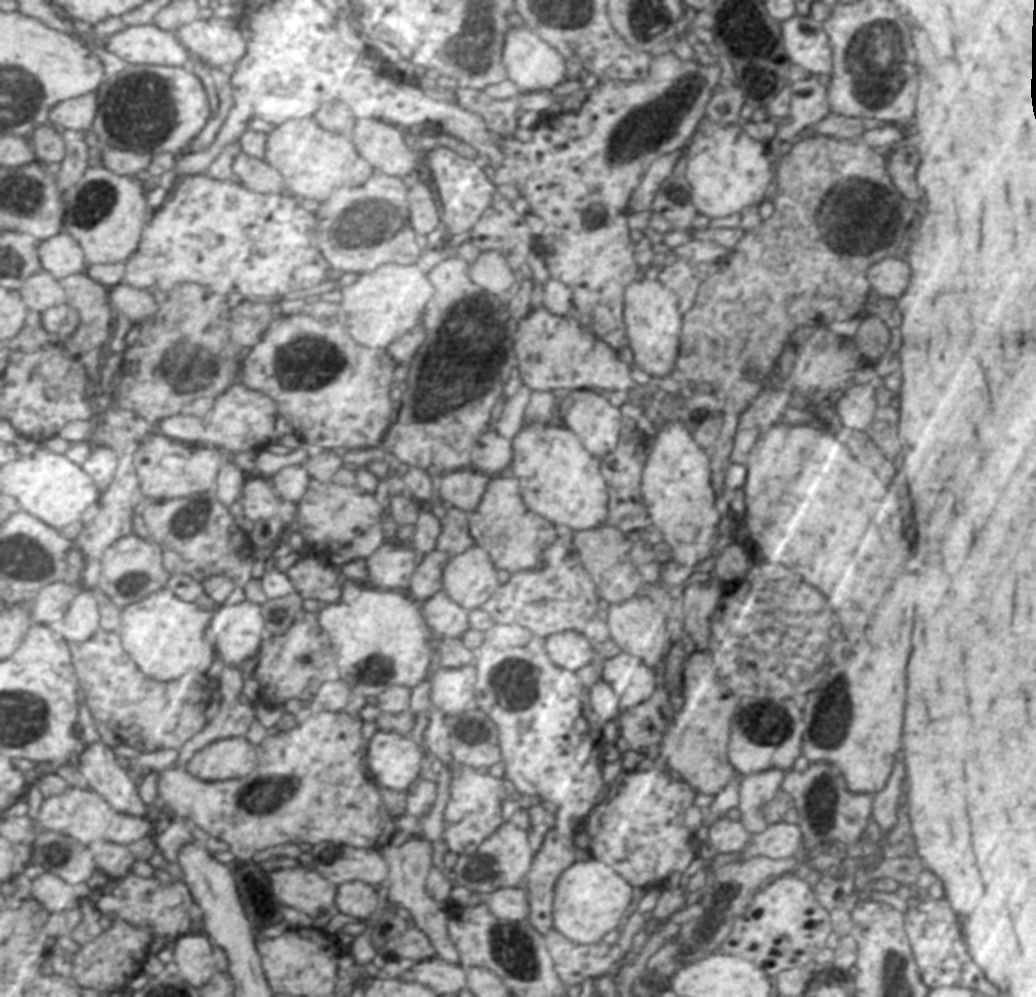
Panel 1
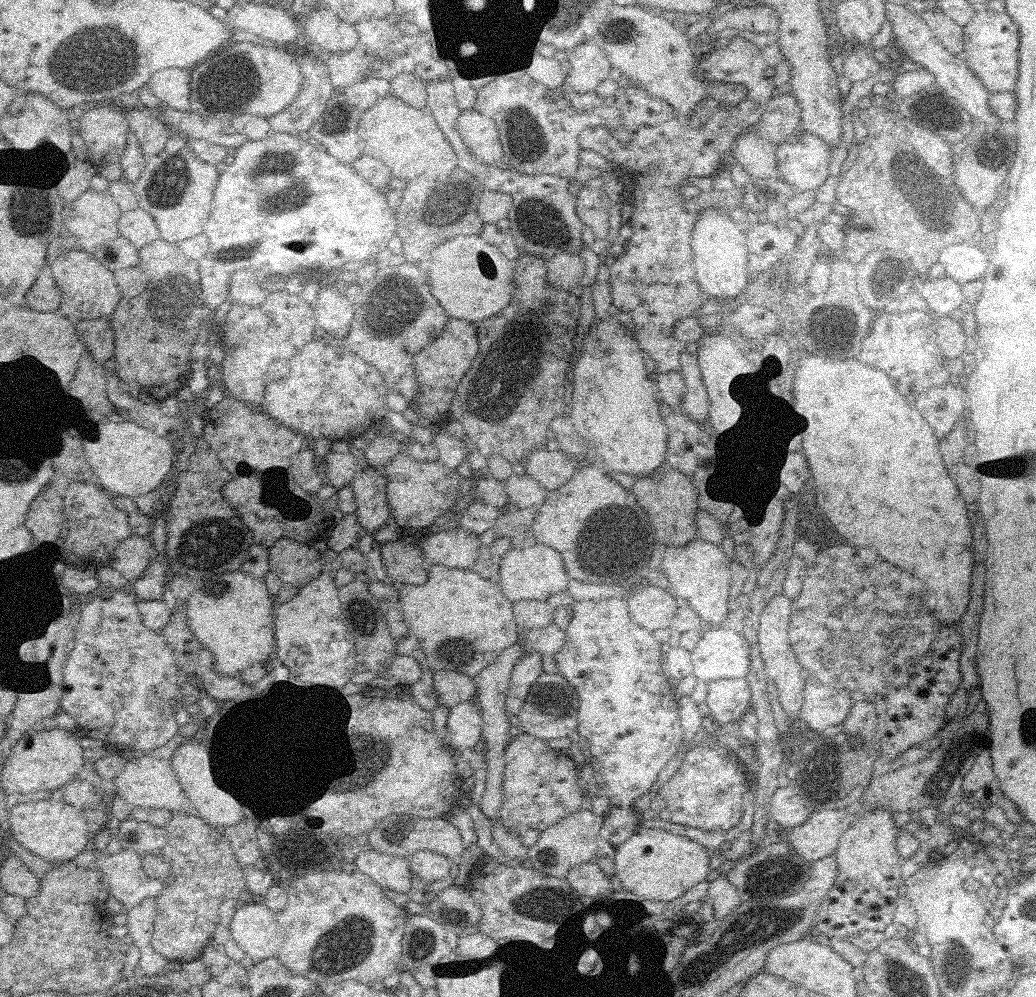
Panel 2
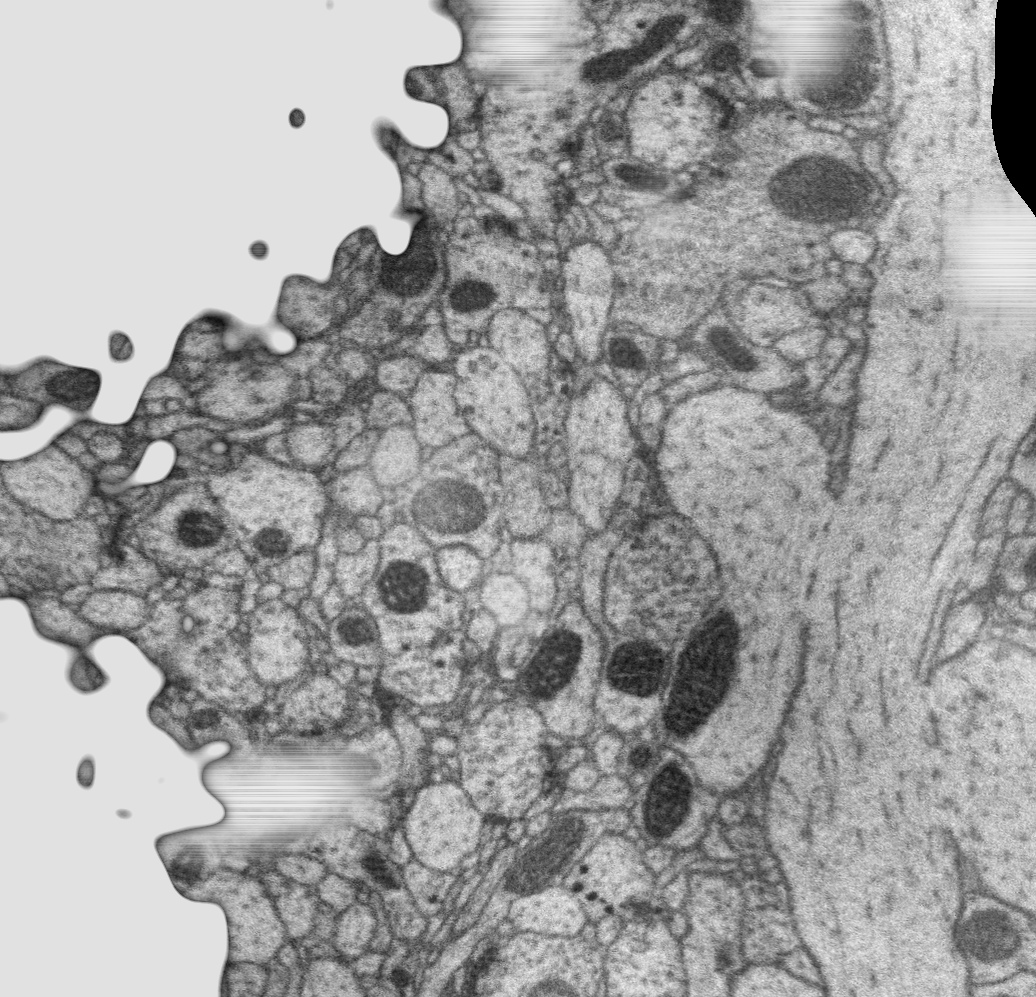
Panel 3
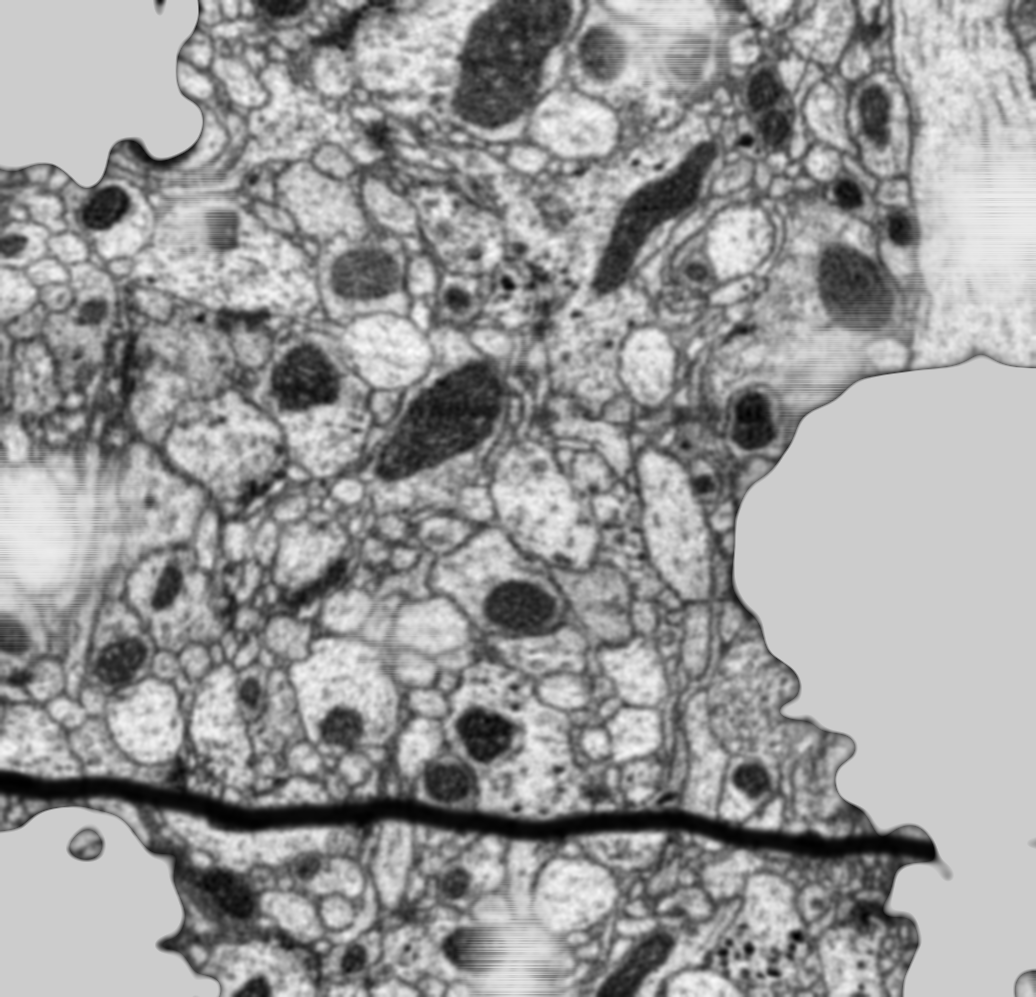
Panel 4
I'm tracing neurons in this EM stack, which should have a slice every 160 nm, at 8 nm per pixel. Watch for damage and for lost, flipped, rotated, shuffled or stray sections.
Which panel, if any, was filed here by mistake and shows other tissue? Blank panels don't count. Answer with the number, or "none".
none

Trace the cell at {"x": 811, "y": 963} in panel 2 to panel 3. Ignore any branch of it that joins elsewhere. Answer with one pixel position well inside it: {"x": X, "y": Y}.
{"x": 554, "y": 911}

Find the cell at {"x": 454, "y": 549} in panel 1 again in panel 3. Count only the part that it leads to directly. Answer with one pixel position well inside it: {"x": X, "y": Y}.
{"x": 386, "y": 410}

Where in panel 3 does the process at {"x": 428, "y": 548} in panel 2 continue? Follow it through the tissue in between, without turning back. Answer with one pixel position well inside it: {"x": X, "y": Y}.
{"x": 310, "y": 440}

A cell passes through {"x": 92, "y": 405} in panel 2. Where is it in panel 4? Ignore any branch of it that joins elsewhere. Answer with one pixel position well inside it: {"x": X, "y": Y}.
{"x": 0, "y": 344}

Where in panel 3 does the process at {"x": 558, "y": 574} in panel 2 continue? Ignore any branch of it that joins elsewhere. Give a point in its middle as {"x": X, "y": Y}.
{"x": 396, "y": 460}

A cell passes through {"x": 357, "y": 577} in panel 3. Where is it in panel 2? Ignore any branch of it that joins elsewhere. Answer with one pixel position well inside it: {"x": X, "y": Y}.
{"x": 527, "y": 670}

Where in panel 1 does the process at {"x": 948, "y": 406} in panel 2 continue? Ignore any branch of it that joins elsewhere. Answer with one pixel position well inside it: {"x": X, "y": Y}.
{"x": 857, "y": 407}

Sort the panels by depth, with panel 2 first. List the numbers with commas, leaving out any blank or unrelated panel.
2, 4, 1, 3

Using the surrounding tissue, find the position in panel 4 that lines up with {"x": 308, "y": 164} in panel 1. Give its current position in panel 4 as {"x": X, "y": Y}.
{"x": 302, "y": 198}

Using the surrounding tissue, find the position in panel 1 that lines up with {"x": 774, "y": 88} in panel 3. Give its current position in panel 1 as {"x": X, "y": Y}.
{"x": 807, "y": 112}

